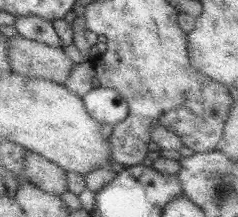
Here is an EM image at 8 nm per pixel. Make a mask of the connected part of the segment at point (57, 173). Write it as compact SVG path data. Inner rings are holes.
M31 150L23 155L23 174L29 178L29 183L49 194L59 196L67 190L65 171Z

